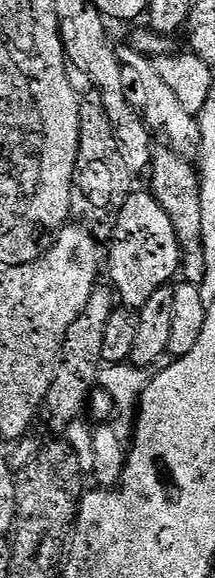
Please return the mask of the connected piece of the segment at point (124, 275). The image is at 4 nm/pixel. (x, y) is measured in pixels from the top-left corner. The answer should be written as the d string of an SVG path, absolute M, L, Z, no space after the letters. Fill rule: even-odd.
M133 192L127 196L118 212L116 228L110 247L110 278L117 297L130 306L141 308L169 278L179 273L184 261L182 245L178 243L176 228L170 214L154 199L153 193Z

